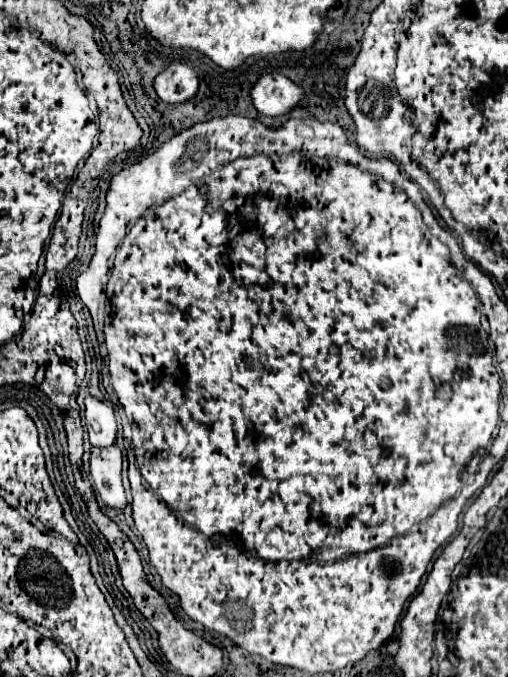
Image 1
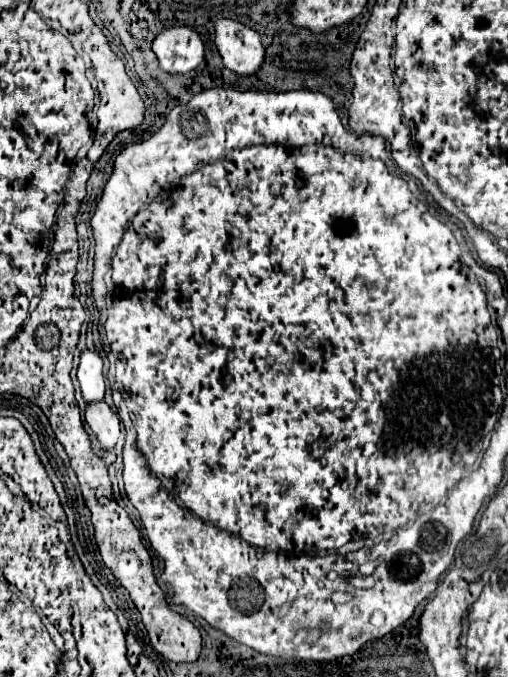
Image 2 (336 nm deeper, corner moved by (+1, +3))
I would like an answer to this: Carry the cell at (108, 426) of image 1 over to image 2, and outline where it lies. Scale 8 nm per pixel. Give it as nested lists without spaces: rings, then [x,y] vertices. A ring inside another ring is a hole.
[[[85,350],[81,354],[77,380],[79,380],[85,404],[93,404],[93,402],[103,400],[105,382],[103,382],[103,360],[99,354],[95,354],[91,350]]]

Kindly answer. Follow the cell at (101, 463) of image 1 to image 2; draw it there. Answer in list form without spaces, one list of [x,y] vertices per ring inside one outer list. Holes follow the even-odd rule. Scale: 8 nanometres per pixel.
[[[91,404],[85,410],[85,422],[93,430],[97,442],[101,444],[101,450],[111,450],[121,434],[121,422],[119,416],[105,404]]]

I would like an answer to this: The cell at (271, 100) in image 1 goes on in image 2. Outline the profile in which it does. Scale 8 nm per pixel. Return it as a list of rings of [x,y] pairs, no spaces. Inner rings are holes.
[[[219,20],[215,32],[215,44],[225,68],[239,76],[251,76],[261,68],[265,62],[265,48],[255,30],[235,20]]]

